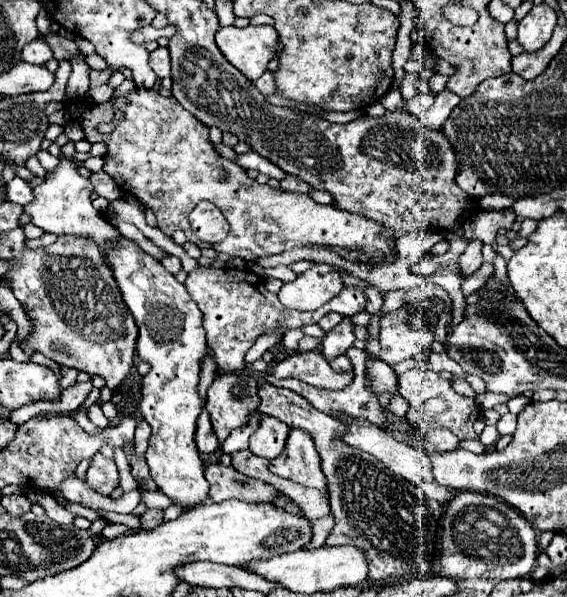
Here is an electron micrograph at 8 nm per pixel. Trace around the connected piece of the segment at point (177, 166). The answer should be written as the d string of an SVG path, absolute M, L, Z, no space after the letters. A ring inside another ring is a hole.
M134 88L134 90L126 92L124 96L116 96L108 102L102 102L102 104L88 102L88 98L66 100L66 112L70 114L72 120L76 120L82 126L84 140L88 140L90 144L104 142L108 146L108 152L104 156L104 172L124 192L136 196L146 208L150 208L156 214L158 228L166 236L172 236L176 230L182 230L188 236L188 240L198 244L200 248L214 248L216 252L222 252L228 256L238 256L244 260L256 260L262 256L280 254L284 250L290 250L290 248L306 244L306 242L344 246L348 250L362 248L362 250L368 250L374 254L380 254L380 250L388 250L388 242L384 242L384 238L380 238L380 226L376 226L376 222L368 222L362 214L360 216L348 214L344 210L336 210L334 206L322 206L322 204L316 204L306 194L282 192L282 190L276 190L268 184L258 184L256 180L248 178L246 170L242 166L222 158L214 150L214 144L210 142L210 130L202 122L196 122L196 118L192 118L192 114L188 114L180 106L180 102L176 102L176 98L172 98L172 96L164 98L152 88ZM114 110L122 110L126 114L126 118L120 124L116 124L116 130L112 134L108 134L108 136L98 134L96 126L102 122L104 124L112 122ZM200 200L208 200L208 202L216 204L220 208L220 212L224 212L224 218L230 224L228 236L218 244L200 242L198 236L190 228L188 214L196 208L196 204Z

